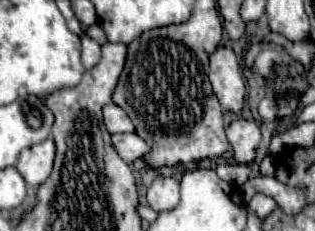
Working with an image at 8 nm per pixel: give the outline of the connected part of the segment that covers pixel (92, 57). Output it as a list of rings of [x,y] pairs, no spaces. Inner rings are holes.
[[[81,34],[81,48],[83,48],[81,50],[83,66],[85,68],[93,68],[101,58],[101,46],[93,38],[89,38],[87,34]]]

